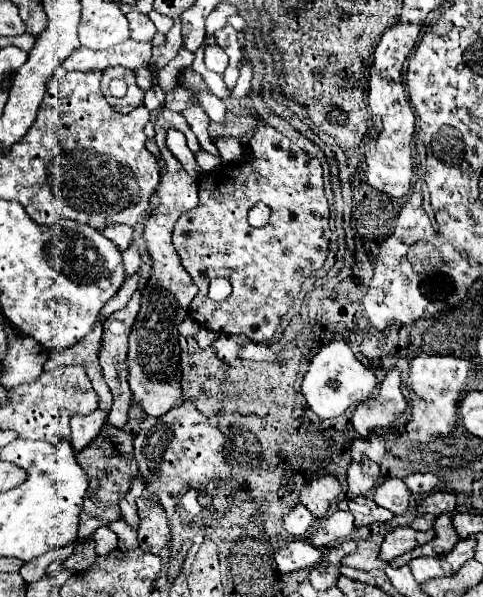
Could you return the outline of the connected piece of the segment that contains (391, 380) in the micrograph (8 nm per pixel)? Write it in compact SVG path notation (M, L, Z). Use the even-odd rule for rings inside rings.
M390 369L378 385L378 391L354 407L352 425L362 437L366 437L368 431L394 423L406 411L406 407L408 403L400 391L400 371Z

